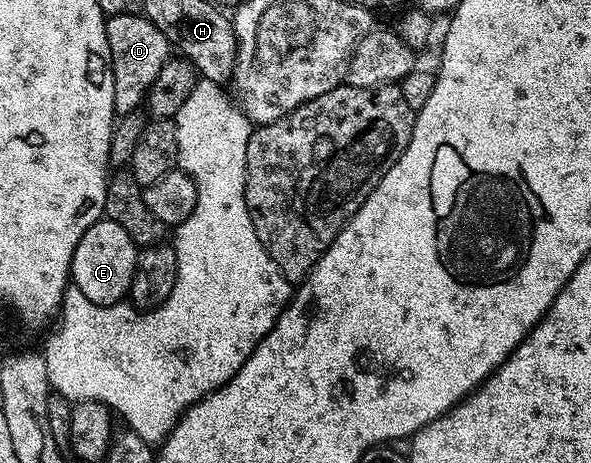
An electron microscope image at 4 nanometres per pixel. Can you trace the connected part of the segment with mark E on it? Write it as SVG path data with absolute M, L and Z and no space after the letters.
M106 216L90 226L81 236L77 248L73 252L71 265L71 282L85 292L85 296L93 304L111 306L114 302L122 302L128 297L133 272L135 271L135 241L113 219Z

